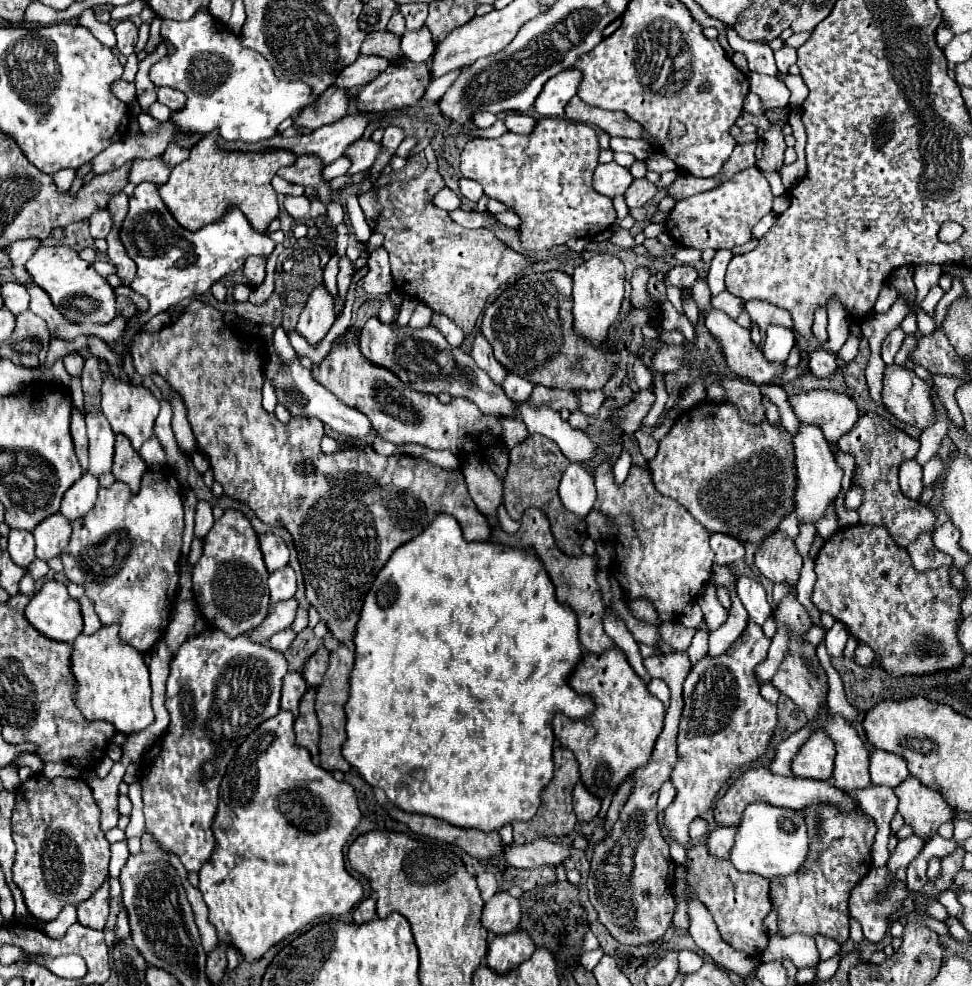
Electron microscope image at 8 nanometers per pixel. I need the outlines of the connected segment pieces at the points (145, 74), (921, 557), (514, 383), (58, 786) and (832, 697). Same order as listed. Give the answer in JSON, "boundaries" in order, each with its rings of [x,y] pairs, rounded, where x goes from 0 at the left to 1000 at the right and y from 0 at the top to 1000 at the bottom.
{"boundaries":[[[[166,44],[159,54],[149,56],[149,52],[141,52],[143,58],[143,72],[139,78],[139,90],[141,90],[141,102],[145,106],[145,111],[151,111],[155,104],[162,102],[162,88],[157,86],[157,82],[153,82],[153,68],[157,66],[157,62],[162,62],[162,58],[168,58],[172,54],[170,44]]],[[[948,541],[948,545],[943,545],[943,549],[939,549],[935,553],[935,565],[939,569],[939,575],[943,579],[956,579],[956,577],[964,577],[968,573],[978,575],[976,565],[972,565],[968,559],[960,557],[960,549],[958,549],[958,541]]],[[[524,378],[524,380],[520,382],[520,386],[515,388],[515,395],[517,395],[520,401],[526,403],[528,407],[542,407],[542,403],[544,403],[546,397],[548,397],[548,390],[544,390],[544,386],[540,386],[540,384]]],[[[42,784],[32,786],[15,802],[11,845],[17,859],[13,875],[13,896],[22,902],[30,926],[40,934],[55,934],[67,918],[79,920],[83,914],[90,914],[110,891],[112,855],[108,853],[102,839],[102,820],[96,812],[96,804],[92,804],[92,798],[83,790],[48,790]]],[[[848,649],[843,656],[841,656],[841,664],[843,664],[843,670],[845,670],[847,678],[851,681],[851,687],[853,687],[853,707],[851,707],[853,721],[855,721],[857,725],[867,725],[871,731],[880,731],[882,721],[880,721],[880,719],[871,713],[871,709],[869,709],[865,685],[863,685],[861,678],[855,674],[855,666],[853,666],[853,662],[849,660]]]]}

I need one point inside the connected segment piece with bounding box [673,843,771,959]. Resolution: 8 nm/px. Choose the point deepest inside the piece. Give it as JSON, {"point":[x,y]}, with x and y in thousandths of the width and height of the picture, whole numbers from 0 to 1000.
{"point":[760,915]}

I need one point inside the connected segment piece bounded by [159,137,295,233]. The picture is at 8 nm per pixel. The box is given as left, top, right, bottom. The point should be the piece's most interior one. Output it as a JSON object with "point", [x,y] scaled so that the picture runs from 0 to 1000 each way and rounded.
{"point":[206,193]}

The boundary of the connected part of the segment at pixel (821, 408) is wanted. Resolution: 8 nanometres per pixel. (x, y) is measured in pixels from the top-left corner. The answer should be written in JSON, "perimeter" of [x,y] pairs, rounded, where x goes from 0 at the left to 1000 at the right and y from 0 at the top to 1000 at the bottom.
{"perimeter":[[[830,397],[830,399],[822,399],[822,401],[814,401],[812,409],[814,409],[814,413],[824,429],[841,431],[849,439],[849,445],[857,447],[859,451],[861,451],[861,445],[867,443],[869,439],[873,439],[873,435],[878,435],[882,425],[884,425],[884,417],[882,417],[880,407],[876,403],[871,403],[869,399]]]}

